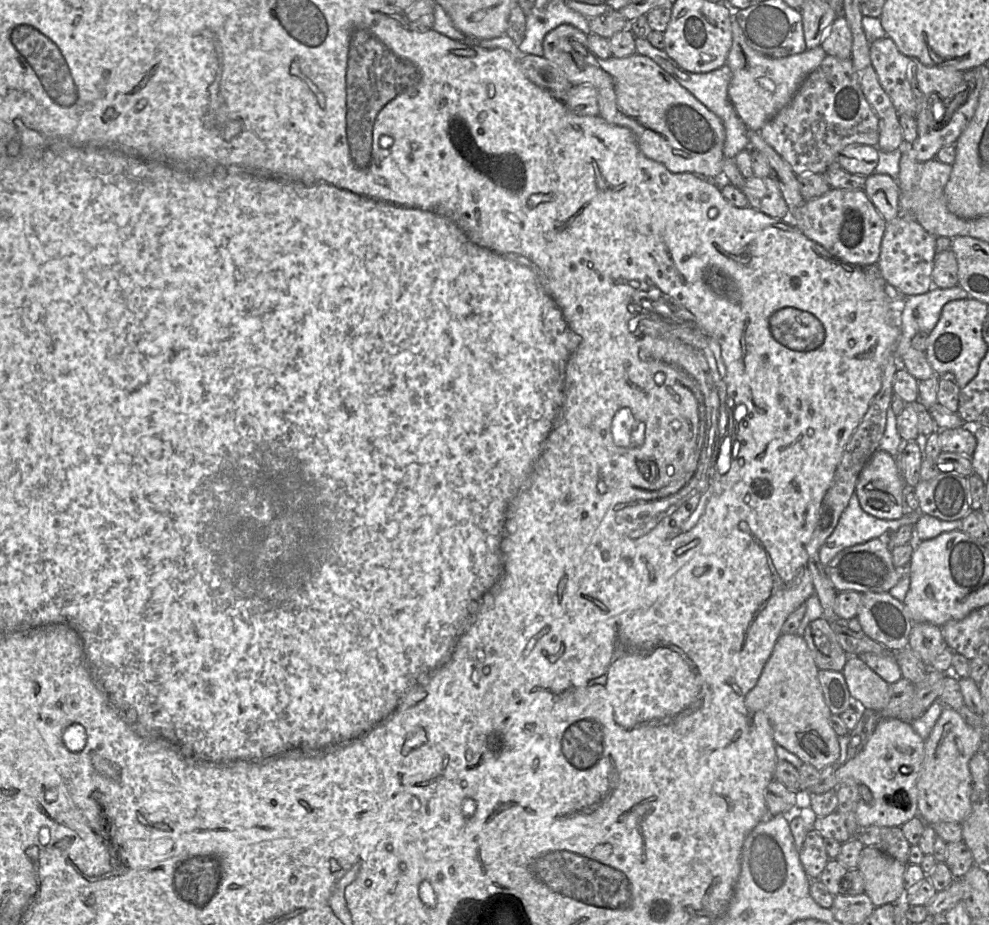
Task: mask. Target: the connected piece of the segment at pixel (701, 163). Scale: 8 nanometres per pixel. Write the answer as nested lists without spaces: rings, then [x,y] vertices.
[[[569,24],[558,26],[545,36],[543,51],[544,58],[564,72],[573,86],[591,84],[596,88],[599,116],[610,124],[631,129],[644,156],[663,164],[672,173],[694,173],[706,179],[723,177],[726,132],[722,120],[654,60],[638,53],[626,58],[601,59],[591,50],[587,35]]]

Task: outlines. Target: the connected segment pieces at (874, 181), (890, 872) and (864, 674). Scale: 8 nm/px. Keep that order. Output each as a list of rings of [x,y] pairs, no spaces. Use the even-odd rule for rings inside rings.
[[[874,172],[866,178],[863,190],[886,222],[900,214],[898,182],[888,174]]]
[[[864,846],[857,868],[864,878],[865,894],[875,907],[903,899],[906,890],[904,874],[907,863],[871,846]]]
[[[848,656],[842,670],[850,696],[865,709],[880,711],[889,702],[889,683],[870,669],[859,656]]]

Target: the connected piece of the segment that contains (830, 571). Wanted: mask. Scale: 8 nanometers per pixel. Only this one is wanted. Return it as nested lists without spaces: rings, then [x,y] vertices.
[[[875,538],[863,544],[857,544],[840,551],[825,566],[826,572],[838,592],[856,591],[861,594],[867,592],[888,592],[902,578],[901,569],[892,562],[892,549],[884,538]]]

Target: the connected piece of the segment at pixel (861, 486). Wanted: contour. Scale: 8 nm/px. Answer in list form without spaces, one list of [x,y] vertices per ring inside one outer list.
[[[878,449],[861,471],[855,494],[869,515],[897,520],[904,514],[903,486],[894,457]]]

